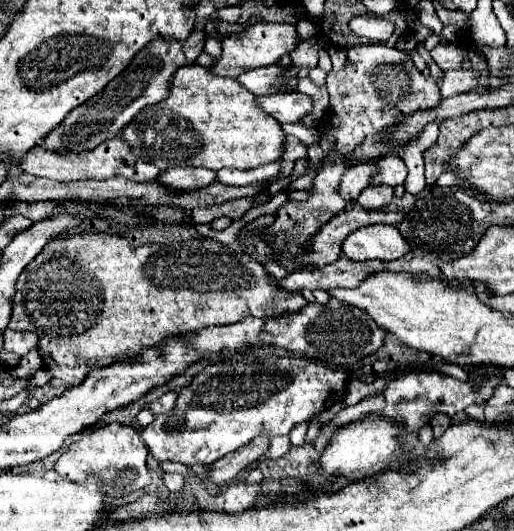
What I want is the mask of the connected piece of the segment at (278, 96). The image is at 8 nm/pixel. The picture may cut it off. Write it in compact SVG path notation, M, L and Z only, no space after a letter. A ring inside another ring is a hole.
M275 93L257 97L257 105L279 123L299 123L311 109L311 97L303 93Z

